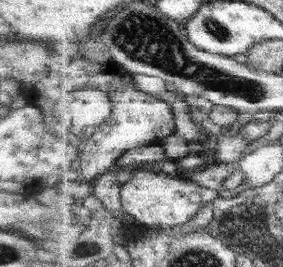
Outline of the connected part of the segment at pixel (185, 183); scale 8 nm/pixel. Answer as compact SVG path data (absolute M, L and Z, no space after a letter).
M131 168L132 178L121 186L123 211L131 215L139 224L147 227L170 229L179 224L187 224L199 214L203 206L211 206L219 198L218 188L204 188L187 178L168 173L145 171Z

